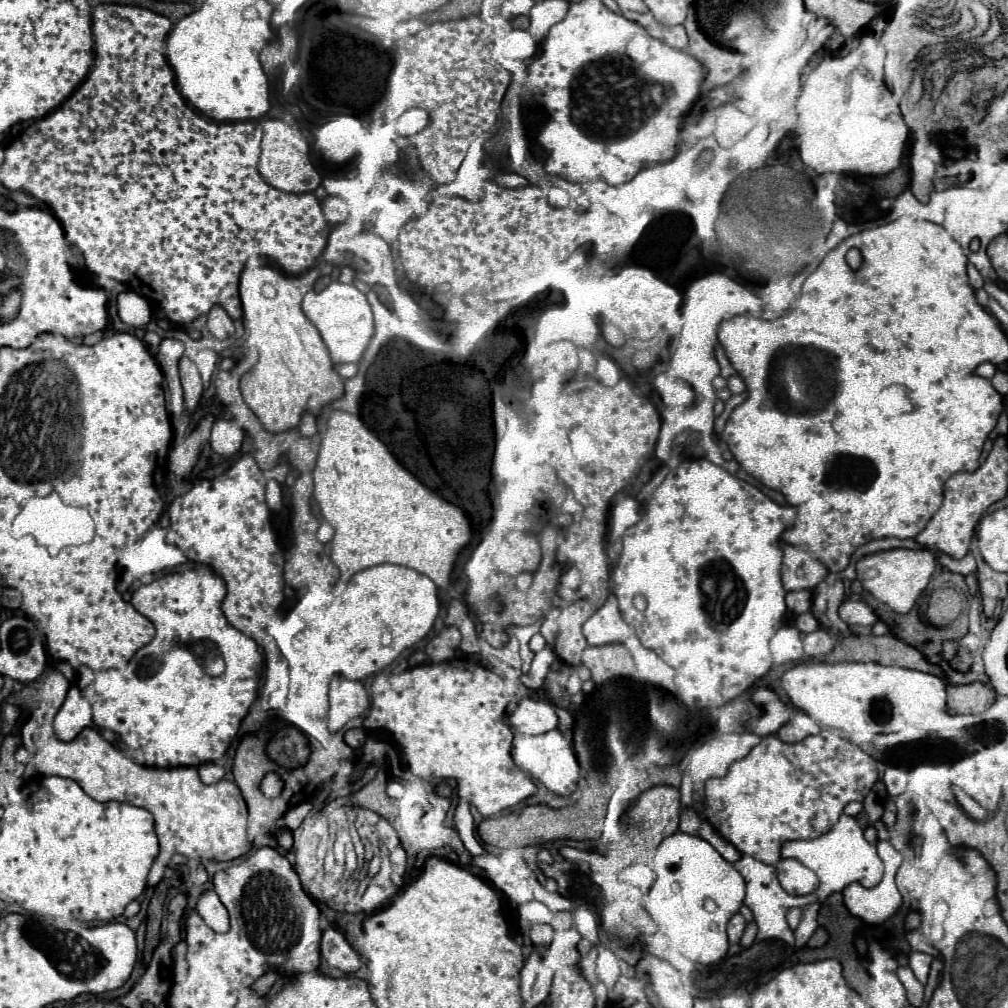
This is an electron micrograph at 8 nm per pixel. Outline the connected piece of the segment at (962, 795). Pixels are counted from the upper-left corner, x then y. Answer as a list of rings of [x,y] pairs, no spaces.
[[[957,791],[957,803],[965,809],[965,813],[967,815],[971,815],[973,819],[977,819],[977,821],[983,821],[983,819],[987,819],[987,811],[973,799],[973,797],[969,797],[965,791]]]

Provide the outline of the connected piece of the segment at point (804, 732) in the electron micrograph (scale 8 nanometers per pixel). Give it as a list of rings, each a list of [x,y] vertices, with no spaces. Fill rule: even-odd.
[[[797,711],[795,717],[789,723],[785,723],[777,735],[785,743],[797,743],[797,741],[803,741],[807,735],[815,735],[819,731],[821,727],[817,725],[817,721],[813,721],[813,717]]]

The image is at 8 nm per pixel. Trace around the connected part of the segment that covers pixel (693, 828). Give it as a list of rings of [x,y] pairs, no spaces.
[[[683,809],[681,811],[681,819],[679,819],[679,829],[683,833],[697,833],[701,827],[701,817],[693,811],[693,809]]]

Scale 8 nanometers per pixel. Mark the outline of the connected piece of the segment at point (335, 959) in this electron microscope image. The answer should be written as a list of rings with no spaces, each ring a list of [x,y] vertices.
[[[327,927],[323,933],[321,957],[327,965],[341,969],[343,973],[355,973],[361,967],[361,959],[347,939],[333,927]]]

